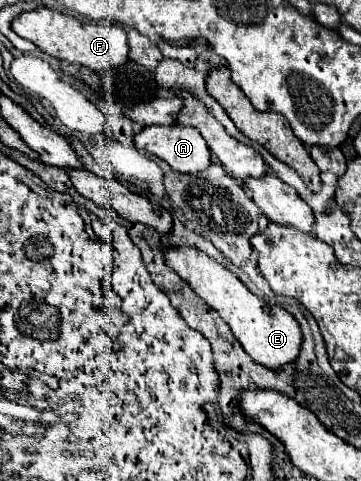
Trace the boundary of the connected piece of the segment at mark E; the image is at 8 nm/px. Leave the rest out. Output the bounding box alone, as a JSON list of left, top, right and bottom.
[163,246,301,368]

